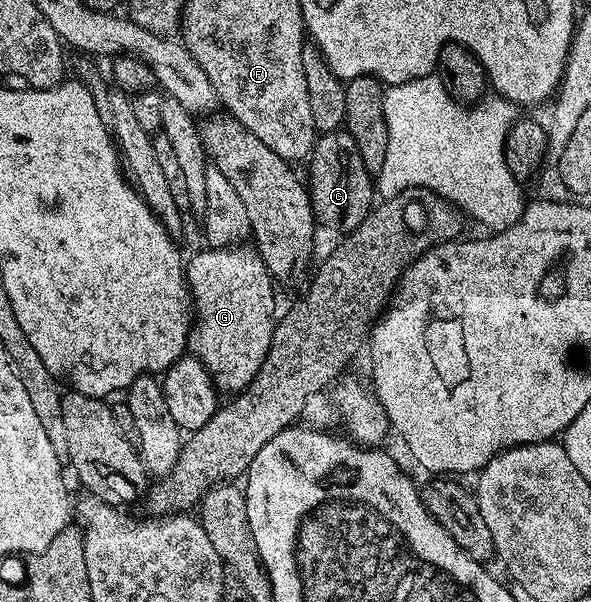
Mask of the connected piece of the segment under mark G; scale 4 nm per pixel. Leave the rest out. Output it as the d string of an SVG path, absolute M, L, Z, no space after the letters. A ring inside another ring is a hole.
M206 247L184 265L192 313L196 318L188 349L210 372L214 388L222 395L237 395L252 383L256 371L260 371L260 363L264 363L268 355L276 324L275 282L257 248L242 248L246 247Z

